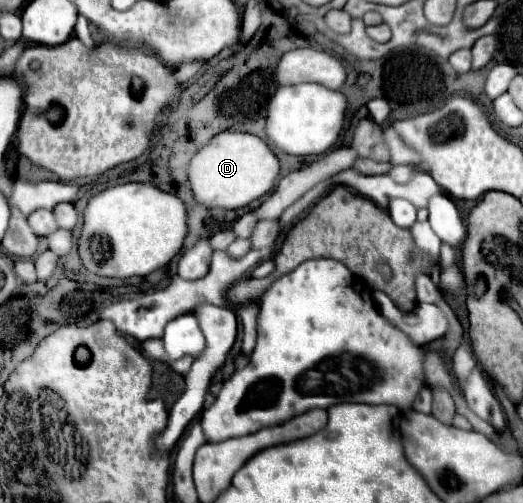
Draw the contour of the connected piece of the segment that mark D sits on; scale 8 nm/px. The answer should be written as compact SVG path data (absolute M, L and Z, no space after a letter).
M223 131L201 147L187 165L193 199L207 209L241 209L271 191L279 175L279 161L269 145L249 133Z

